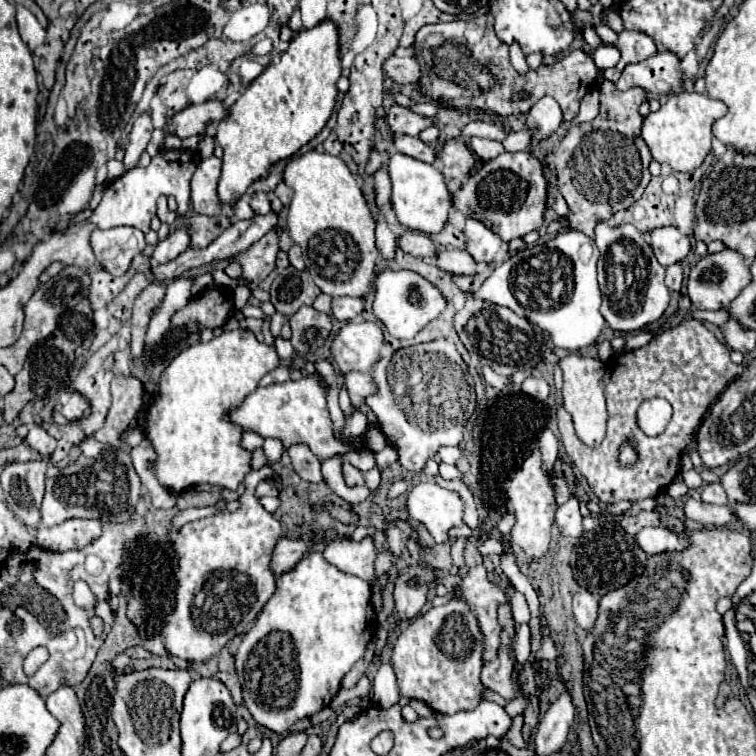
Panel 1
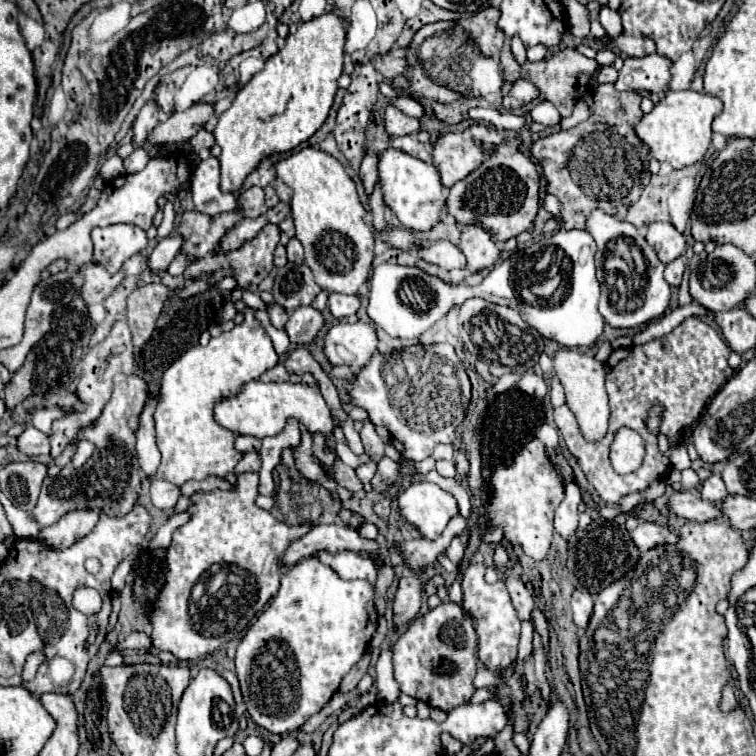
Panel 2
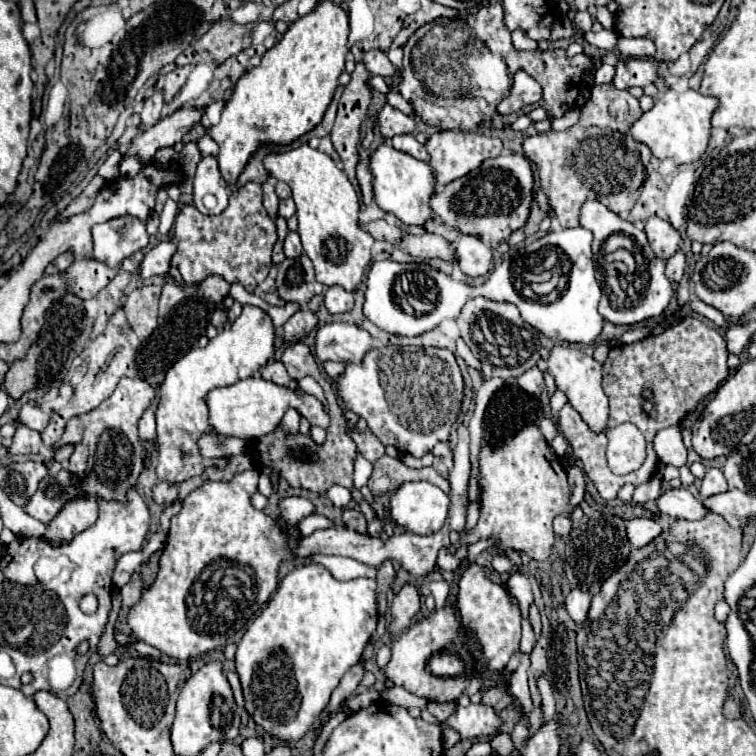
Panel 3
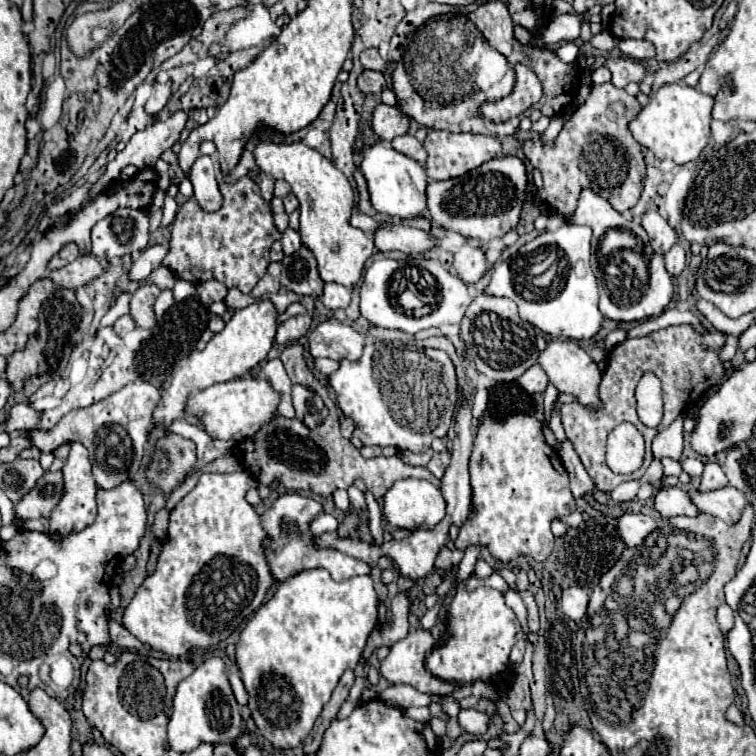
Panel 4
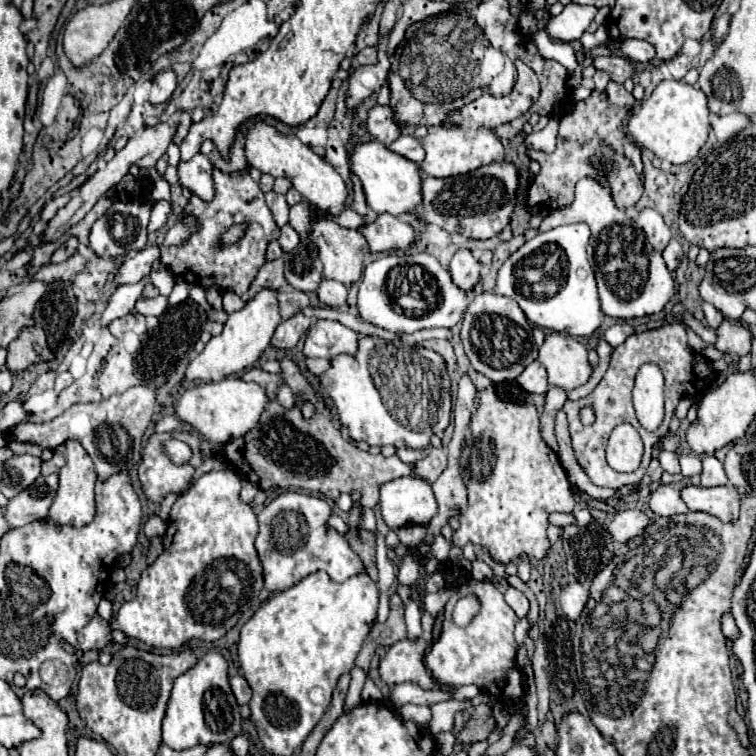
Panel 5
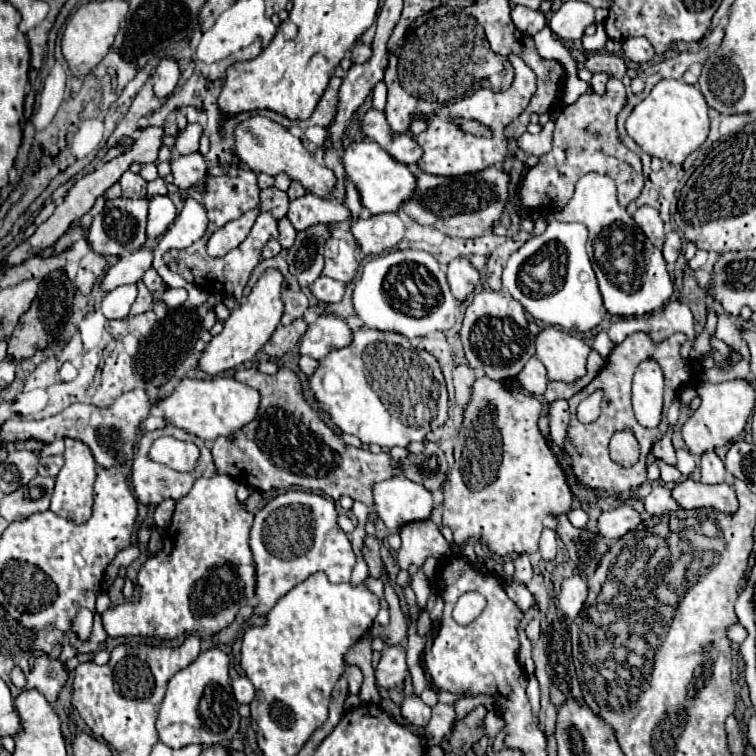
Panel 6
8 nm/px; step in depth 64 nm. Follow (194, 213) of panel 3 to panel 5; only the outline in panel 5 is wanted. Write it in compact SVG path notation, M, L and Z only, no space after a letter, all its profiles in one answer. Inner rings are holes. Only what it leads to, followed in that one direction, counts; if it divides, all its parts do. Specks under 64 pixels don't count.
M216 172L214 174L214 198L212 198L212 202L204 202L196 194L192 194L192 198L188 202L188 210L198 216L202 230L196 236L192 236L190 242L184 246L170 246L166 250L162 248L160 250L162 252L162 264L176 276L180 276L180 268L182 268L182 276L190 284L198 284L202 288L218 286L220 290L224 286L224 290L234 292L238 296L246 294L256 272L266 262L264 254L266 254L268 242L276 240L280 236L280 228L276 226L272 212L268 210L268 206L264 202L264 194L262 194L258 182L254 182L248 172L238 172L238 174ZM244 216L250 216L248 236L244 236L234 246L214 250L214 242L232 224L244 222Z

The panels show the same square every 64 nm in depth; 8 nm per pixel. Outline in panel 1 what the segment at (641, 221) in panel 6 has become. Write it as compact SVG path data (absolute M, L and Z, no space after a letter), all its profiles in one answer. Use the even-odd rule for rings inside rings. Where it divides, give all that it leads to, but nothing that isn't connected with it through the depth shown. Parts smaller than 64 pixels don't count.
M674 226L654 228L654 230L650 230L648 236L650 236L650 246L662 266L676 264L676 262L684 260L686 254L690 252L688 238L684 234L680 234L678 228L674 228Z

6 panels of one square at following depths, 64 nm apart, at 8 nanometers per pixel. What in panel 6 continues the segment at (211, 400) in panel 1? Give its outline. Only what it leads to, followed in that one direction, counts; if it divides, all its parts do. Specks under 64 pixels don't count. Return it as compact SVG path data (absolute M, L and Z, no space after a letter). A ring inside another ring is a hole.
M266 268L264 274L260 276L260 280L256 282L256 286L252 288L250 296L246 298L244 304L240 304L230 318L224 322L224 330L212 338L212 342L206 346L202 358L200 358L200 368L204 372L208 372L210 376L216 376L224 370L236 368L248 360L252 360L252 356L266 344L266 340L270 340L272 332L276 330L276 326L280 324L282 318L282 290L286 288L284 284L284 276L278 268Z

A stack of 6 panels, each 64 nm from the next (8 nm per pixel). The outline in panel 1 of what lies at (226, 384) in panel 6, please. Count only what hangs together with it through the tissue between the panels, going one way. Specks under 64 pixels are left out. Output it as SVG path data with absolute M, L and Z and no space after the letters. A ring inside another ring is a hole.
M312 374L306 378L300 378L298 382L284 382L284 384L270 384L270 386L258 386L252 394L244 398L244 402L236 408L224 414L224 420L238 424L242 430L250 430L260 434L262 438L280 438L286 448L292 444L308 444L312 452L318 456L318 460L326 460L334 454L344 454L346 450L354 448L354 442L362 442L364 432L368 428L368 420L360 412L352 412L350 418L346 418L344 438L346 444L336 442L332 434L332 420L328 414L326 398L324 398L324 386L322 380Z

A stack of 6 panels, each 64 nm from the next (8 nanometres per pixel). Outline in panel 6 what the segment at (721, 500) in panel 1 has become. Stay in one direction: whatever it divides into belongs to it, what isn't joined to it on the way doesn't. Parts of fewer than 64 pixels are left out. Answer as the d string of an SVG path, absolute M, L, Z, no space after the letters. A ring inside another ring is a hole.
M704 452L700 456L700 470L704 484L722 484L726 480L724 462L718 458L716 452Z

